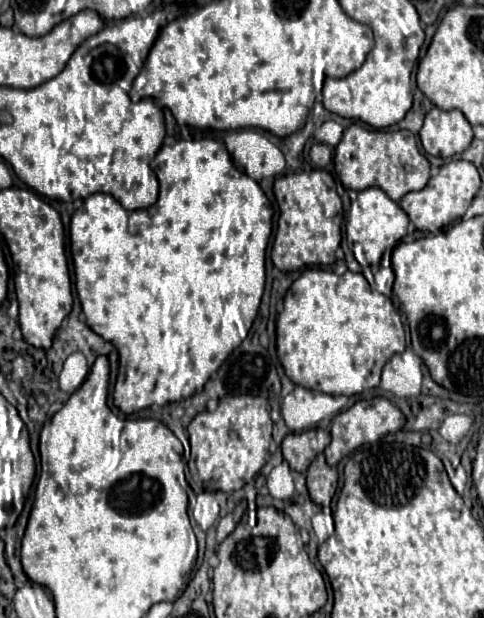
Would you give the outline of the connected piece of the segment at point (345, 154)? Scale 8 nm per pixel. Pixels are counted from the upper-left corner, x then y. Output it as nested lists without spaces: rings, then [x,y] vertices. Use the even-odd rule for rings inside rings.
[[[352,124],[344,130],[344,136],[334,152],[334,168],[346,190],[366,190],[378,186],[394,202],[414,190],[422,190],[430,178],[430,162],[420,154],[416,138],[408,130],[370,130],[358,124]],[[404,166],[412,166],[410,172]]]

